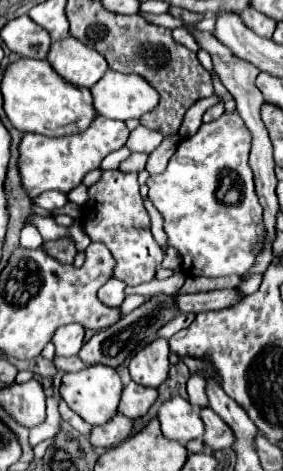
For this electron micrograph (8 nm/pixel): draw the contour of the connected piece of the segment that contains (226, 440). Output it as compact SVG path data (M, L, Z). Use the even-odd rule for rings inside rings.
M203 408L203 410L201 410L201 420L203 420L203 424L205 424L203 442L205 442L211 450L231 448L231 446L235 444L235 434L233 434L233 430L231 430L211 408Z

